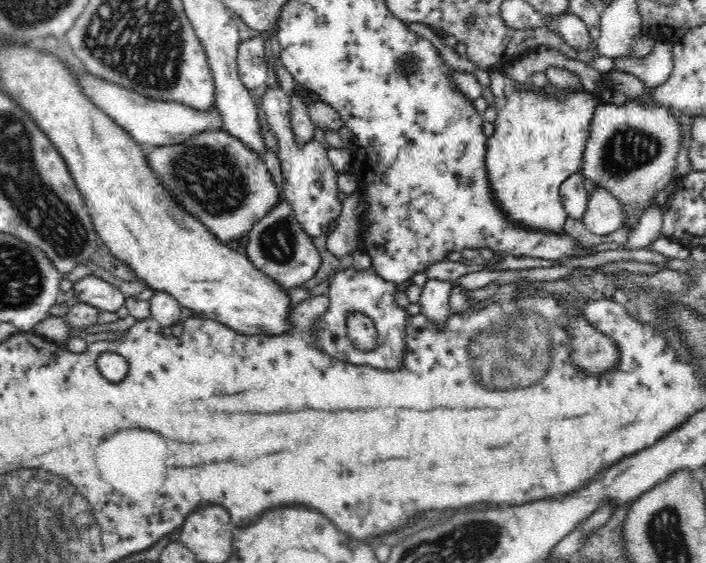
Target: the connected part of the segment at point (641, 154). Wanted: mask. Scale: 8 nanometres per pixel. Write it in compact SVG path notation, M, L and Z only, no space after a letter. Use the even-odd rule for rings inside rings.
M630 101L623 105L601 102L596 107L580 173L593 182L596 189L606 189L618 199L624 213L622 226L625 227L628 235L650 206L655 194L665 189L670 183L672 174L677 170L676 158L682 140L684 140L684 133L680 130L678 121L674 119L670 108L664 105L644 107Z

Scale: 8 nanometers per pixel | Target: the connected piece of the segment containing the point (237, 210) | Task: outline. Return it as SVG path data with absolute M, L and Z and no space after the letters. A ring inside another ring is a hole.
M202 130L180 144L143 147L148 167L176 204L226 244L246 236L278 200L266 163L224 130Z

